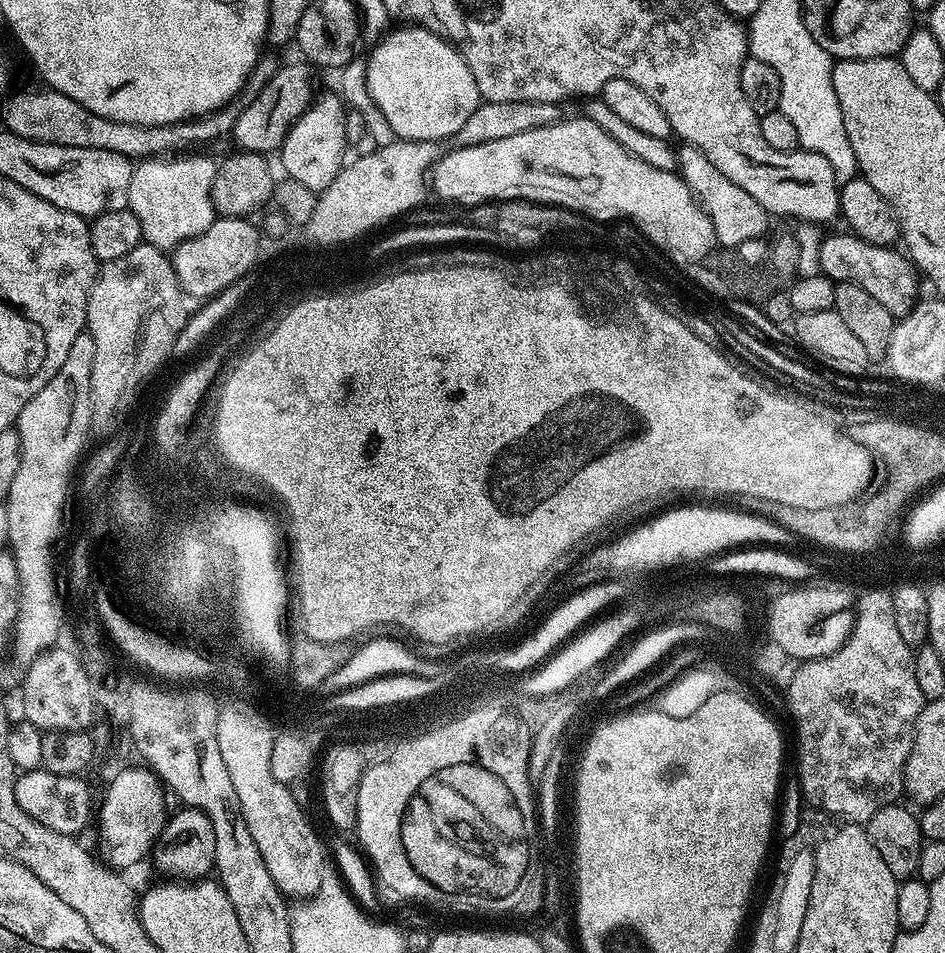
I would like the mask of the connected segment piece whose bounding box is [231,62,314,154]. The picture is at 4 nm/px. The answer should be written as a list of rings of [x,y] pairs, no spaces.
[[[285,63],[281,66],[278,74],[274,74],[274,78],[270,78],[266,90],[262,90],[262,94],[258,94],[258,98],[254,98],[254,102],[250,102],[250,106],[246,106],[246,110],[242,110],[232,131],[231,139],[237,140],[243,151],[261,154],[275,153],[283,144],[285,134],[291,130],[296,119],[313,103],[313,69],[307,63],[299,63]]]

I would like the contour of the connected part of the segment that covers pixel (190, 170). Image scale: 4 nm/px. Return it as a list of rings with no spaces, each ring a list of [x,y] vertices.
[[[192,156],[189,160],[166,160],[168,158],[148,158],[148,166],[154,166],[154,172],[150,176],[152,182],[146,182],[146,190],[154,192],[142,192],[152,194],[148,196],[136,196],[134,200],[128,200],[128,208],[140,220],[140,235],[149,244],[161,250],[175,250],[182,244],[195,241],[210,225],[218,219],[218,213],[212,206],[212,180],[218,171],[217,161],[204,156]]]

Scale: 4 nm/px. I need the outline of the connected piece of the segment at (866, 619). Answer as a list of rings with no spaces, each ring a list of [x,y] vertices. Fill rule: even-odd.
[[[871,602],[865,606],[865,609],[862,610],[863,616],[861,617],[859,628],[857,628],[854,634],[848,636],[848,641],[834,654],[819,656],[817,660],[803,661],[786,689],[786,696],[788,696],[786,708],[794,712],[800,725],[799,730],[796,731],[794,736],[794,744],[796,742],[796,760],[800,763],[801,790],[799,789],[799,791],[802,793],[803,799],[807,803],[809,800],[814,807],[821,808],[822,811],[829,812],[832,816],[841,816],[841,821],[857,826],[867,825],[868,819],[879,808],[885,808],[885,806],[893,803],[899,797],[896,795],[901,795],[902,769],[906,755],[906,744],[905,741],[903,744],[900,739],[904,735],[907,737],[913,731],[918,714],[924,709],[926,703],[926,695],[924,696],[923,690],[920,689],[920,684],[922,684],[921,677],[914,674],[914,662],[916,661],[914,649],[906,642],[902,642],[902,634],[898,634],[898,622],[894,622],[894,610],[892,609],[891,603],[882,603]]]

